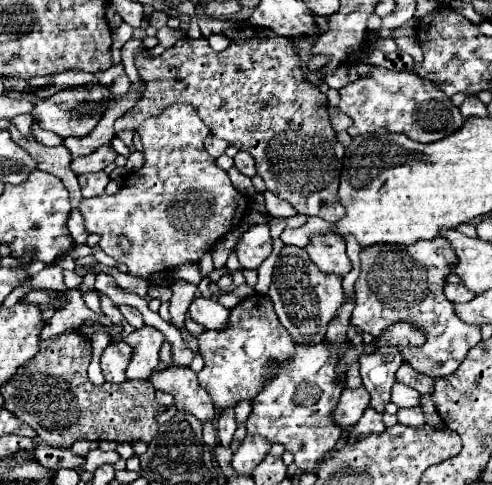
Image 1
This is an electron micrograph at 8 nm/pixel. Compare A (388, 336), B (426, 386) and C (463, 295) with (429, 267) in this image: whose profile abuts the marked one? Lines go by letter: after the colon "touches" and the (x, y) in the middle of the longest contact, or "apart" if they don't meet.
A: touches (416, 325)
B: touches (418, 370)
C: touches (445, 295)

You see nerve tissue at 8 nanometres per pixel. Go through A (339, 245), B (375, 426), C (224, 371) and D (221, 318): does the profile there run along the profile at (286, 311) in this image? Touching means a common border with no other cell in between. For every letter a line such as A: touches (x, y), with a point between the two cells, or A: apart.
A: touches (316, 266)
B: apart
C: touches (279, 319)
D: apart

